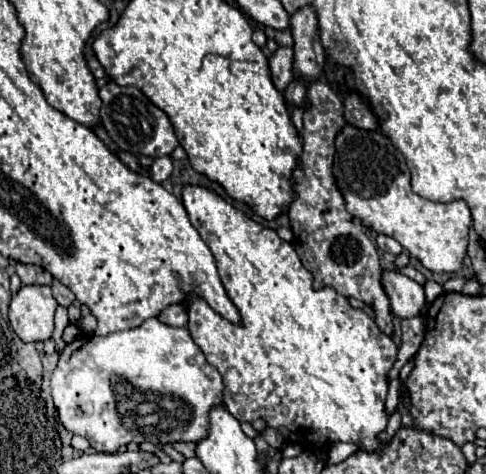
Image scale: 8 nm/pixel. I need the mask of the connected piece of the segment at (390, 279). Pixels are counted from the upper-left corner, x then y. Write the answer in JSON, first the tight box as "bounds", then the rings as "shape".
{"bounds":[382,270,426,318],"shape":[[[382,270],[382,286],[390,298],[390,310],[398,318],[418,316],[426,304],[424,288],[412,278],[400,274],[398,270]]]}

